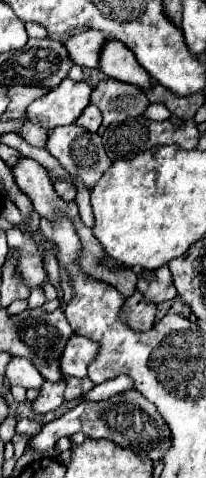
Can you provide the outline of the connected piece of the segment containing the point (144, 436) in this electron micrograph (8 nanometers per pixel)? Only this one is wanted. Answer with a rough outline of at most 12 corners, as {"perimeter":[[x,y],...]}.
{"perimeter":[[134,389],[80,401],[30,439],[38,451],[82,431],[152,461],[170,427]]}

